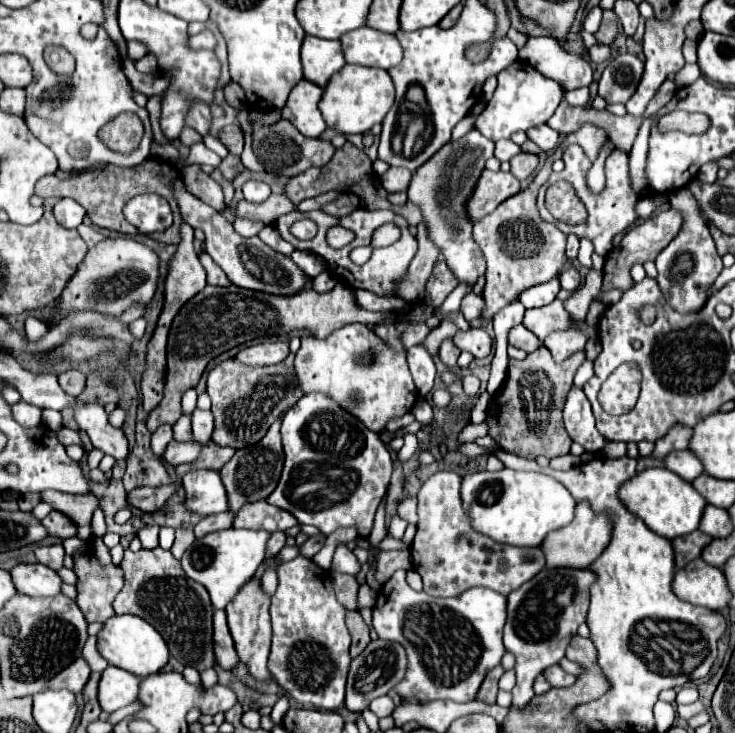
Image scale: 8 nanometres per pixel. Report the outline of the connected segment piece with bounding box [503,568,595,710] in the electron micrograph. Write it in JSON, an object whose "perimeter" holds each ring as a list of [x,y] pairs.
{"perimeter":[[[541,570],[527,584],[517,588],[507,596],[507,622],[505,622],[505,648],[515,656],[515,672],[517,684],[513,688],[513,708],[523,710],[533,692],[533,680],[547,666],[557,664],[565,656],[567,642],[577,634],[579,624],[587,618],[589,606],[589,586],[595,582],[595,574],[591,570]]]}

